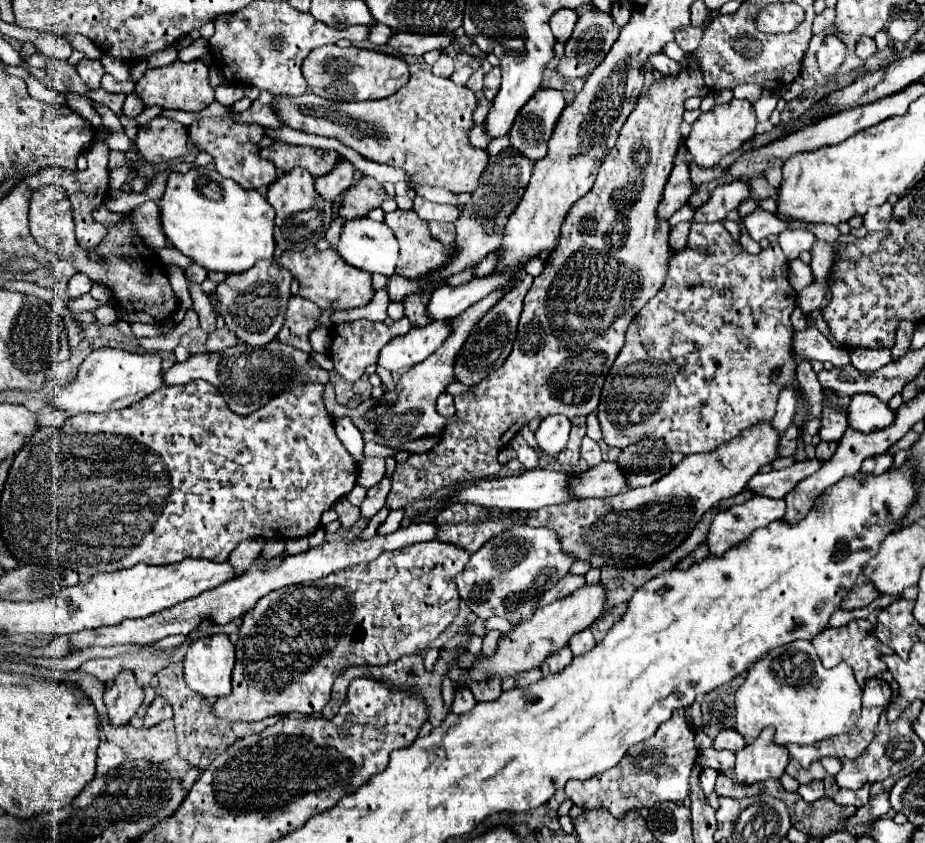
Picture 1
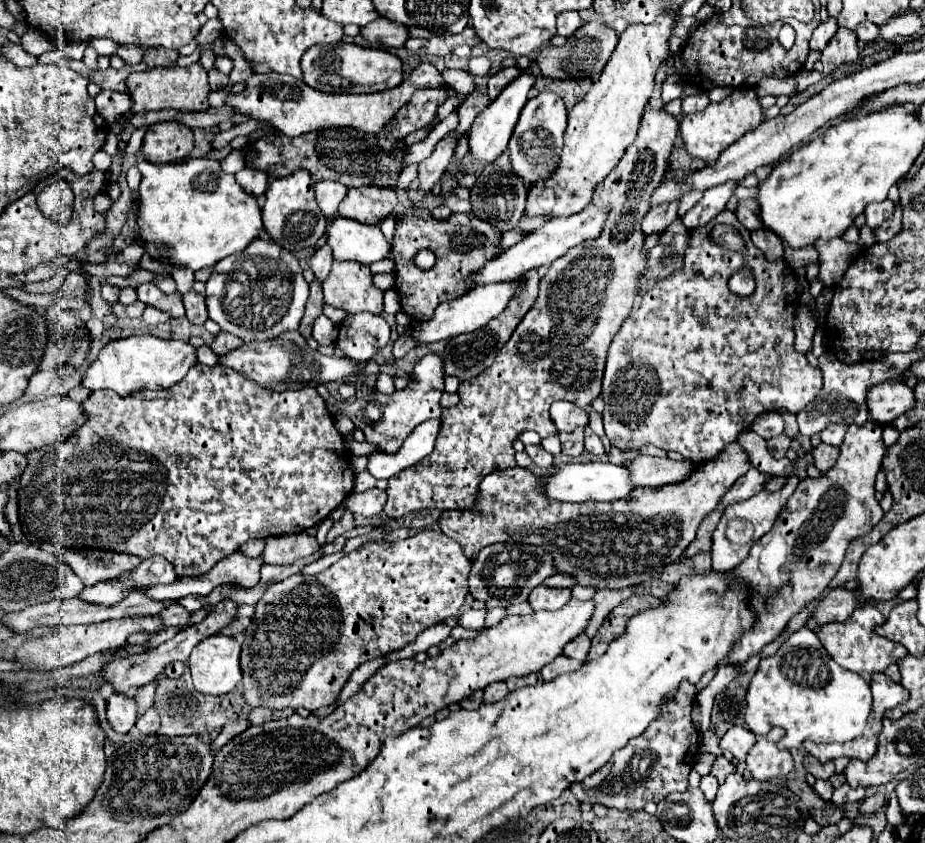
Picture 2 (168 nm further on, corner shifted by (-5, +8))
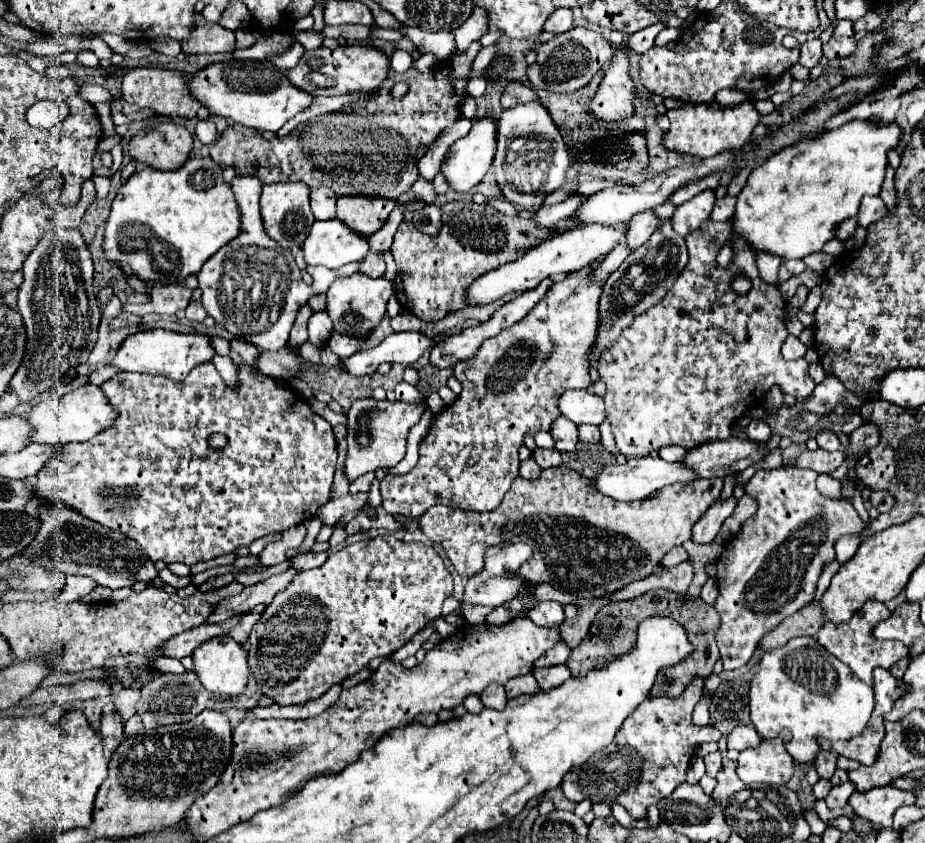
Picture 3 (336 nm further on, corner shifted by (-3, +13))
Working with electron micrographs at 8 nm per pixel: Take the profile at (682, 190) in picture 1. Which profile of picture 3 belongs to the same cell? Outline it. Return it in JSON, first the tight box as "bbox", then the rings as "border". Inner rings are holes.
{"bbox":[627,211,659,251],"border":[[[643,211],[643,213],[635,215],[631,219],[631,229],[627,233],[627,247],[631,251],[635,251],[643,243],[647,243],[647,239],[651,237],[651,233],[657,229],[657,223],[659,223],[659,219],[651,211]]]}

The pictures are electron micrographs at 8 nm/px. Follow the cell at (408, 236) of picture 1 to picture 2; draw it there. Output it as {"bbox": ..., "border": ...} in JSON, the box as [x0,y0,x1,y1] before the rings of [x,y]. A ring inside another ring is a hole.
{"bbox":[393,208,501,322],"border":[[[411,208],[409,212],[401,214],[393,236],[393,260],[397,264],[395,290],[399,292],[403,312],[417,322],[429,320],[441,302],[465,294],[461,278],[467,278],[489,258],[495,258],[499,240],[501,232],[493,230],[489,222],[481,222],[473,214],[451,214],[447,220],[435,220],[425,208]],[[421,250],[431,250],[437,258],[435,266],[427,272],[415,266],[415,256]]]}

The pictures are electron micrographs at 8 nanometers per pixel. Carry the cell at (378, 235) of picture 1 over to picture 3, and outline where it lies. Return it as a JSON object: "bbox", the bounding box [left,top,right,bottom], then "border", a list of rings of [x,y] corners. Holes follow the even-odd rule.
{"bbox":[303,219,367,267],"border":[[[337,219],[315,221],[303,241],[303,259],[307,265],[341,267],[367,255],[367,237],[355,237]]]}

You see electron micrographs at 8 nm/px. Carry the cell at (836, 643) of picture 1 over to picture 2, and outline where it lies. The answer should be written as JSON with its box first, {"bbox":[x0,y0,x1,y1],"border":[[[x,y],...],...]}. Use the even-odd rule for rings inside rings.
{"bbox":[817,604,907,678],"border":[[[863,604],[845,622],[829,622],[829,624],[819,626],[817,636],[819,636],[821,644],[825,646],[825,650],[829,652],[829,656],[839,666],[843,666],[845,670],[857,672],[863,678],[869,678],[871,674],[883,672],[887,666],[895,664],[899,658],[907,656],[907,650],[901,644],[895,644],[875,632],[875,626],[879,626],[883,622],[885,622],[885,616],[873,604]]]}

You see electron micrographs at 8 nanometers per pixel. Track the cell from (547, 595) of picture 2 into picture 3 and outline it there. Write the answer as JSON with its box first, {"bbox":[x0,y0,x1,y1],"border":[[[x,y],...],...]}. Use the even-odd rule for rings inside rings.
{"bbox":[529,601,565,629],"border":[[[541,601],[535,609],[529,611],[529,619],[539,625],[539,627],[545,627],[545,629],[551,629],[551,627],[557,627],[565,621],[563,617],[563,605],[557,603],[557,601]]]}

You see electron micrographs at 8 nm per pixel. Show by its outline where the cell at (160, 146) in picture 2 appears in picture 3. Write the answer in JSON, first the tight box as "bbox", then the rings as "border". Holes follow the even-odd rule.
{"bbox":[129,123,193,169],"border":[[[159,123],[157,127],[137,133],[129,141],[129,155],[153,169],[179,169],[193,149],[193,135],[175,123]]]}

